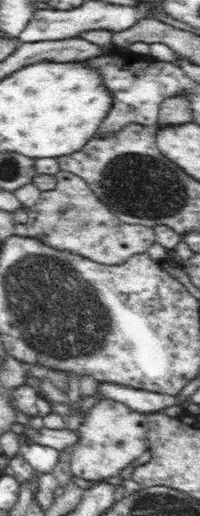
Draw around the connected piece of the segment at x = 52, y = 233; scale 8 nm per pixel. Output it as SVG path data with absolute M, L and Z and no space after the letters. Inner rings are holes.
M61 169L55 176L55 189L41 191L39 203L28 209L28 220L24 224L29 237L107 266L119 266L132 255L145 254L156 242L154 228L124 224L97 198L84 179Z

